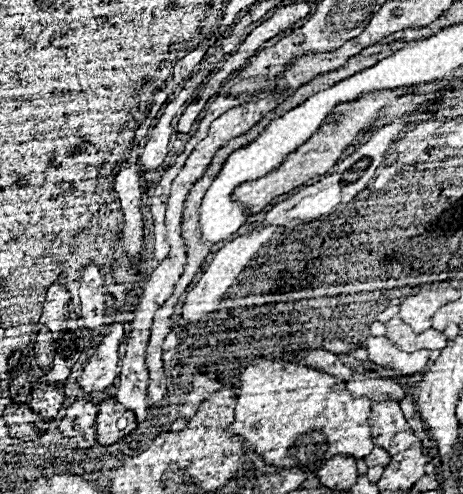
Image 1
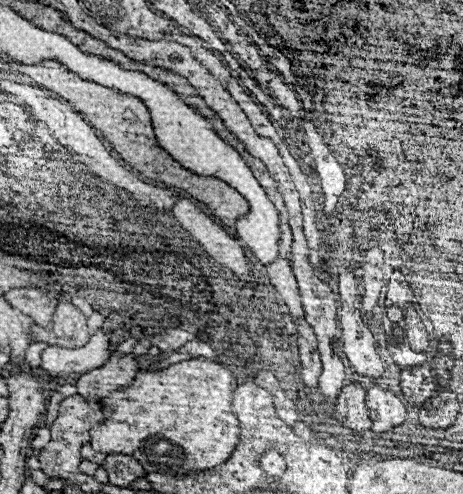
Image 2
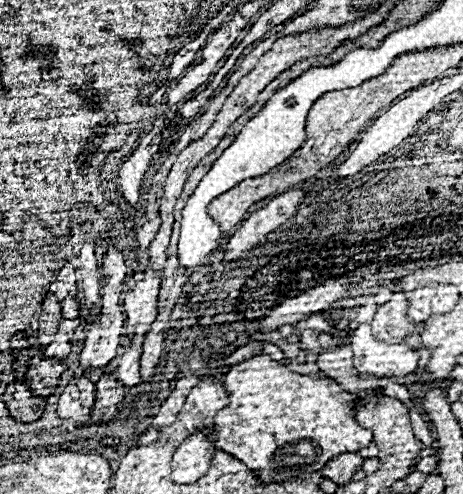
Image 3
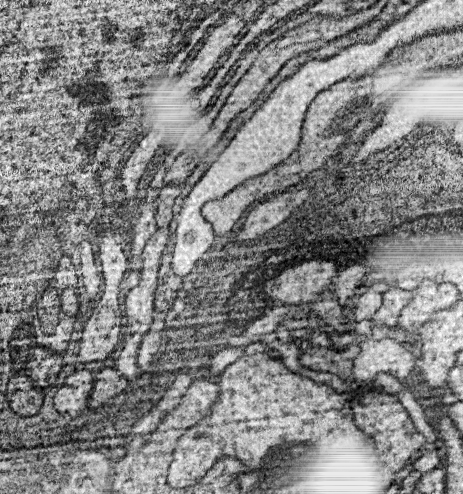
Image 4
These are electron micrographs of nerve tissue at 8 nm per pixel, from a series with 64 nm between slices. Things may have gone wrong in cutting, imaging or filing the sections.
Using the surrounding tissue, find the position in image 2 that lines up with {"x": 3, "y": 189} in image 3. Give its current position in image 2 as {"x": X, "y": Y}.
{"x": 459, "y": 189}

